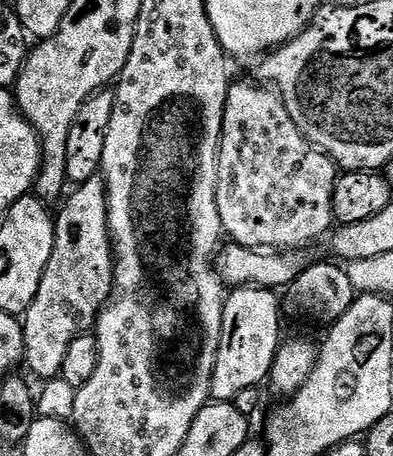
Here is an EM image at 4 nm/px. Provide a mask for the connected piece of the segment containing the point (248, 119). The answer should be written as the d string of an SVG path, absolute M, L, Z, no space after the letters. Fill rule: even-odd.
M233 81L228 87L226 96L226 108L222 120L222 136L220 137L220 151L218 152L218 188L216 199L218 200L218 216L222 216L225 235L237 246L248 246L252 250L264 250L283 252L285 250L304 250L311 242L316 242L320 237L327 235L333 229L332 201L334 200L334 186L338 177L338 167L330 156L326 156L311 146L302 136L300 129L290 120L290 112L286 112L286 104L281 100L279 93L267 85L251 86L248 82Z

